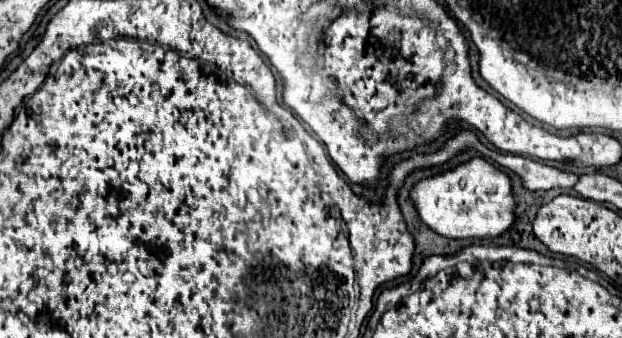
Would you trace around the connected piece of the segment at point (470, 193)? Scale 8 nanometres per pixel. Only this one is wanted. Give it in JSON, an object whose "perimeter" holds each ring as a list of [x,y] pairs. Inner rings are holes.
{"perimeter":[[[480,156],[418,180],[410,190],[410,200],[420,220],[446,238],[496,238],[516,222],[516,198],[510,176]]]}

